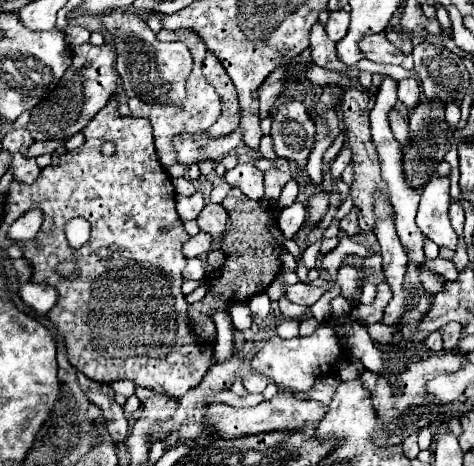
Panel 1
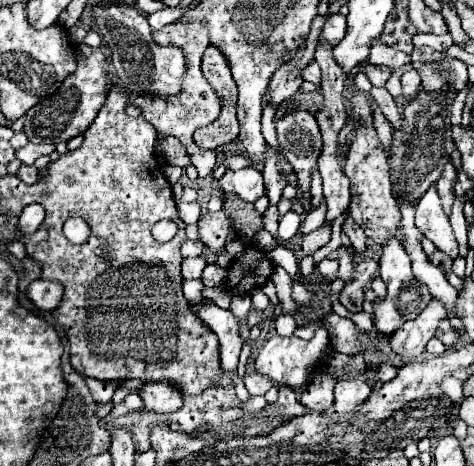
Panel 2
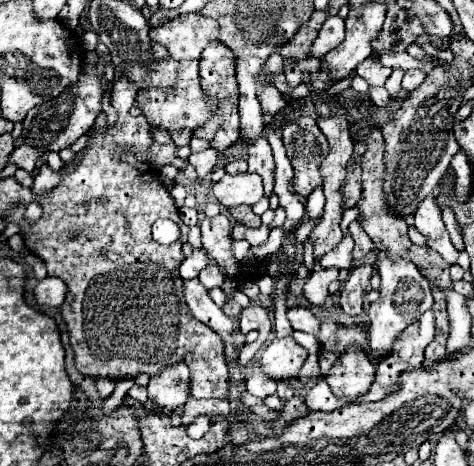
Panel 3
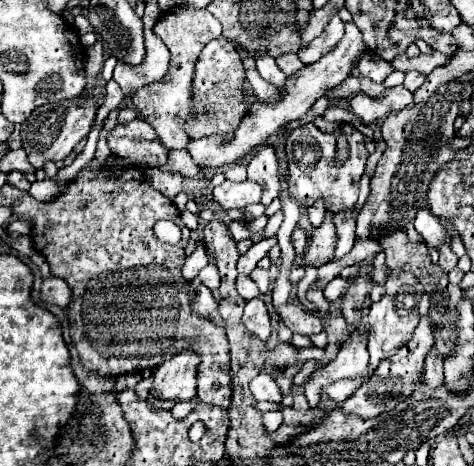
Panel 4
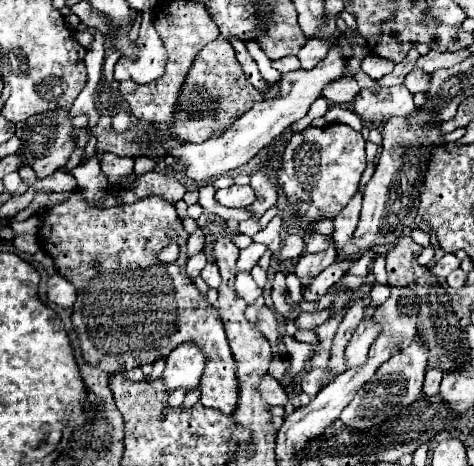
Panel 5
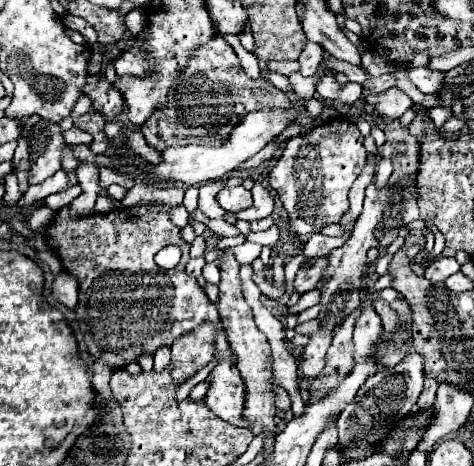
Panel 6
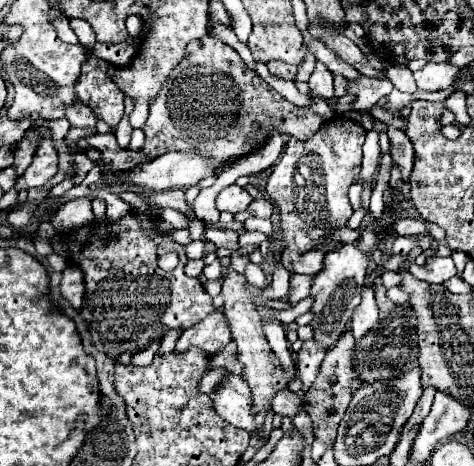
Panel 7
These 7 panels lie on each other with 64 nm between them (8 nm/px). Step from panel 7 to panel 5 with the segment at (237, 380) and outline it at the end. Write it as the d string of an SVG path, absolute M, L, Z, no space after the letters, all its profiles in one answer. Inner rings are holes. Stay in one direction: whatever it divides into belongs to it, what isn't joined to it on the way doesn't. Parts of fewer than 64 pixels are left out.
M72 190L68 200L48 208L42 214L42 224L38 228L40 248L56 262L56 270L68 282L76 286L76 302L72 306L72 324L78 334L80 350L86 364L100 368L106 374L126 372L134 368L142 368L144 364L154 364L158 358L168 356L176 346L190 342L196 344L206 354L206 368L200 378L200 402L204 406L222 410L232 416L238 398L238 382L236 382L236 364L232 360L232 352L228 348L228 338L224 326L220 324L220 316L214 306L204 302L198 288L186 276L186 240L188 234L182 228L182 222L176 214L176 208L160 198L146 196L132 204L116 204L112 208L86 204L84 194L80 190ZM172 226L180 240L180 256L176 262L164 264L158 260L160 250L168 246L168 238L162 228Z

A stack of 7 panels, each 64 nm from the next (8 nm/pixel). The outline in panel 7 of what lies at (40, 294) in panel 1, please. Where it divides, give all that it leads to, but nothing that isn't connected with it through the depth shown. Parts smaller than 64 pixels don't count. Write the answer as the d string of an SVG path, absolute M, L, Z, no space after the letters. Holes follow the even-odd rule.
M72 266L72 268L66 268L62 272L62 282L60 282L60 294L64 296L64 300L70 302L72 308L80 308L82 306L82 296L84 296L84 278L82 278L82 272Z

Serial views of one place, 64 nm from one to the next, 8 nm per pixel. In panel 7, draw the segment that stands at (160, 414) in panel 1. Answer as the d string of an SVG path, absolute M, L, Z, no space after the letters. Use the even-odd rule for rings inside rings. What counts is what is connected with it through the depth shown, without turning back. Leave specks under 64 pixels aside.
M216 310L212 316L204 318L194 328L184 330L176 342L174 352L184 354L190 348L200 348L206 358L212 358L212 354L216 354L220 348L230 344L230 340L232 336L228 330L228 322L224 320L224 314Z

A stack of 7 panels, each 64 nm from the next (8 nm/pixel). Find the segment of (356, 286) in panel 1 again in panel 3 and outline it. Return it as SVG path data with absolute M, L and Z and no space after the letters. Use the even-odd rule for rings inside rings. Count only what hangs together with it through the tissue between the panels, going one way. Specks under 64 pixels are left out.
M346 234L344 240L336 248L332 248L332 252L328 252L328 254L322 256L320 264L324 268L336 266L340 270L352 270L352 248L354 248L354 242L352 242L350 234Z

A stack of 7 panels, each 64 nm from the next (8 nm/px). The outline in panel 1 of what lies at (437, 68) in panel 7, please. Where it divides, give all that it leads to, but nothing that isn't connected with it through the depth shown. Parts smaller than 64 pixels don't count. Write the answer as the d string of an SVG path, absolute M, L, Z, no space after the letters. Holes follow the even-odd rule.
M404 78L398 84L398 100L410 110L416 108L416 104L420 102L420 88L416 84L414 78Z

